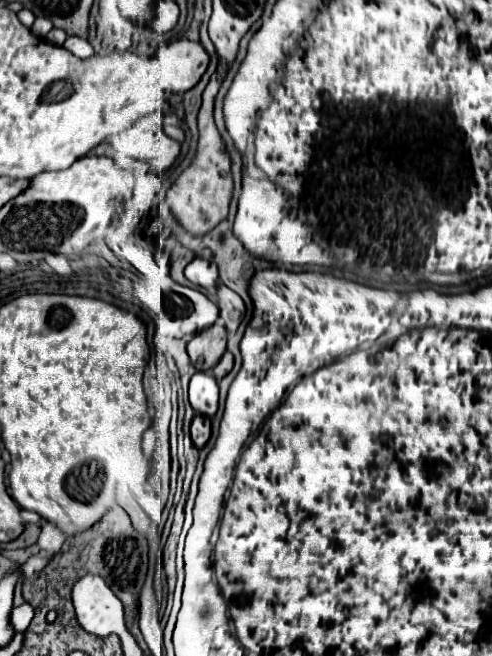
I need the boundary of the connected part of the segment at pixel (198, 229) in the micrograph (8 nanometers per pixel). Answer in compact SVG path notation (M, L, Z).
M217 73L217 79L207 85L203 93L203 105L199 111L199 145L197 145L197 155L193 165L179 175L175 185L167 193L167 203L171 205L175 217L179 223L191 231L193 235L205 235L213 227L217 227L229 213L229 203L233 197L233 177L231 177L231 157L225 151L223 137L217 131L217 125L213 121L213 105L215 105L215 95L217 89L223 81L223 75Z

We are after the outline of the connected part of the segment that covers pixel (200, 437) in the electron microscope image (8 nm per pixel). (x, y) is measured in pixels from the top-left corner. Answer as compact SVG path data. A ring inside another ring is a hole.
M195 415L193 423L191 423L191 439L195 443L197 449L201 449L211 437L211 421L205 415Z

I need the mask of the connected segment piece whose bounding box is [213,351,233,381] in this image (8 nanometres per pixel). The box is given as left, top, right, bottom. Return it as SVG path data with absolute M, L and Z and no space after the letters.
M227 351L227 353L221 357L221 361L215 365L213 375L215 375L217 381L221 381L221 379L231 371L231 369L233 369L233 355Z

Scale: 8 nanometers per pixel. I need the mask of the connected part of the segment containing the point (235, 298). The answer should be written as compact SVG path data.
M223 283L217 285L217 297L219 297L219 303L217 303L219 305L219 317L221 317L227 333L233 335L241 323L243 313L245 313L243 299Z

